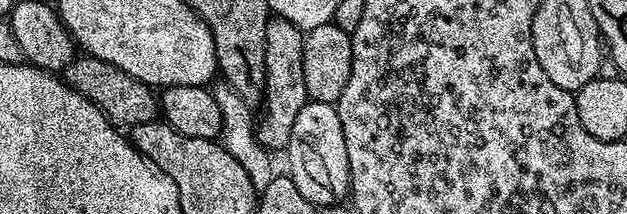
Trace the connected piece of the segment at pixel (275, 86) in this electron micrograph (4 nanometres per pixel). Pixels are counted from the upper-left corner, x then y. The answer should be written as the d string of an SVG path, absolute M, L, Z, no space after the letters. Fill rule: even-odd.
M272 17L265 28L265 107L267 115L258 119L255 127L256 140L268 152L286 151L293 136L293 124L301 108L309 101L305 88L305 64L303 63L304 31L298 30L289 20Z

